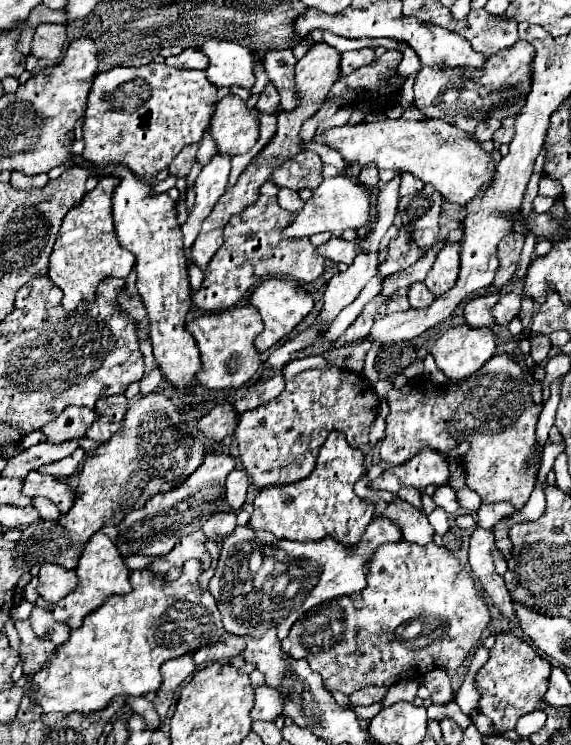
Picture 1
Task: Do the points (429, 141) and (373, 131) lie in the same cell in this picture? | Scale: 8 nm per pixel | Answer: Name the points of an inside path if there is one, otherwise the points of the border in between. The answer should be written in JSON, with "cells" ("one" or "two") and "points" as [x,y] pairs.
{"cells":"one","points":[[408,143]]}

